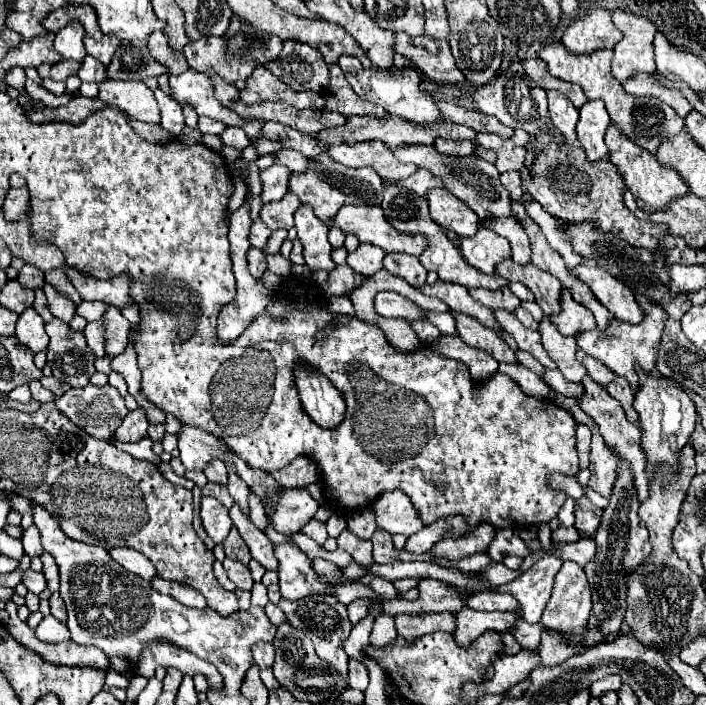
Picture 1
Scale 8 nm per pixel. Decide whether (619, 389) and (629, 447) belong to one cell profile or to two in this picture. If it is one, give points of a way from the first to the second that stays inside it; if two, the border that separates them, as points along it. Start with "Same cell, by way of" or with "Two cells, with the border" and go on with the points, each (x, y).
Two cells, with the border (606, 388), (607, 393), (609, 393), (609, 395), (613, 399), (616, 399), (621, 404), (621, 407), (623, 407), (627, 419), (631, 423), (640, 424)

